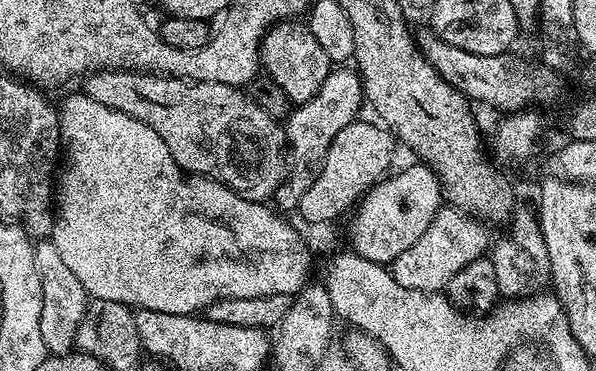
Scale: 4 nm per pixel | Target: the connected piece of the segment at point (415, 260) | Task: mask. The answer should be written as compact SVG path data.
M443 207L430 220L428 231L404 251L392 263L392 272L400 287L408 287L421 293L437 293L445 290L450 280L472 259L483 256L491 244L492 237L486 234L487 226L479 218L472 217L462 209Z

